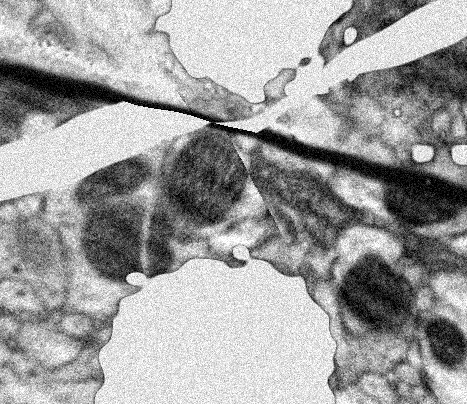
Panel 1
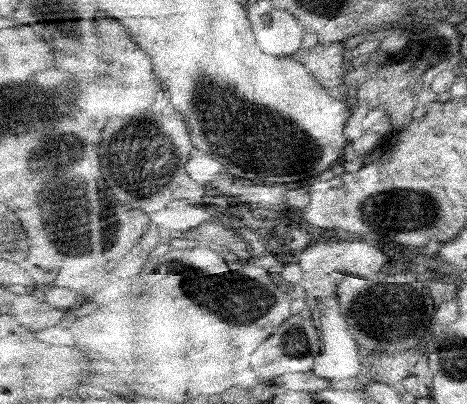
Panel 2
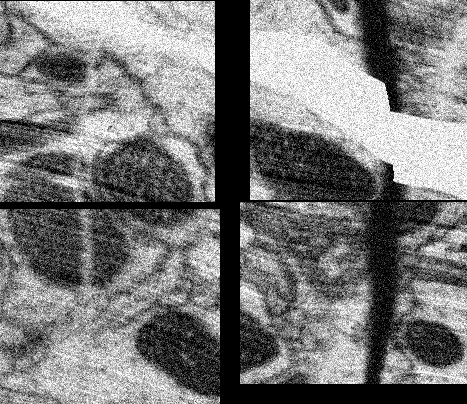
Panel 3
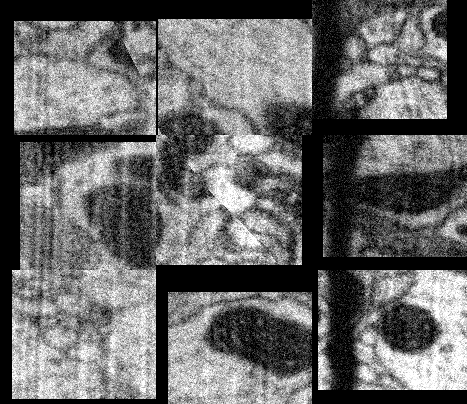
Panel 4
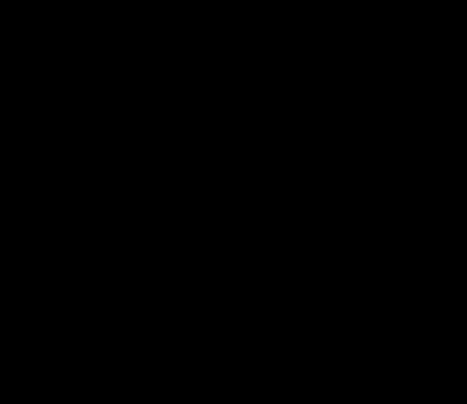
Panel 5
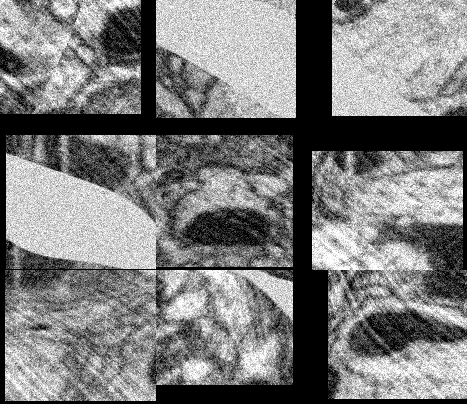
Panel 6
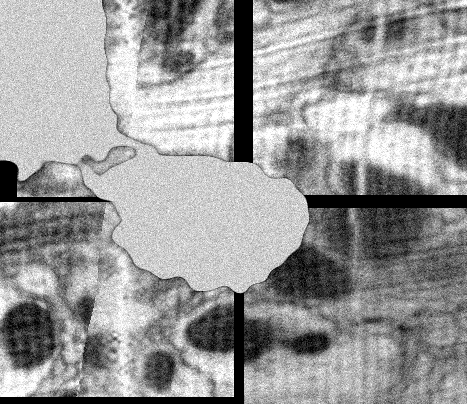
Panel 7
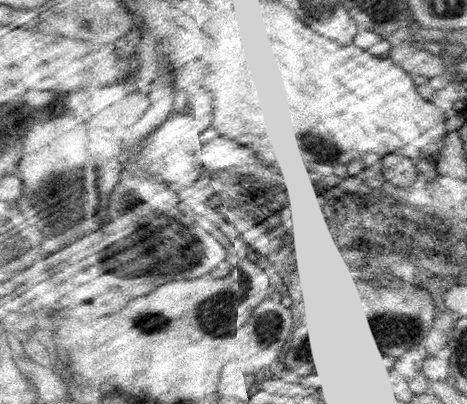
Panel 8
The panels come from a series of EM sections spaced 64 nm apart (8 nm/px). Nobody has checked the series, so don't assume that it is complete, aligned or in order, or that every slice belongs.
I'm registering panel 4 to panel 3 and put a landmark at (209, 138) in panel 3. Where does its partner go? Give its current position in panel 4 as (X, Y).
(255, 108)

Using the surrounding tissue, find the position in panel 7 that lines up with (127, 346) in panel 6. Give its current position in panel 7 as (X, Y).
(461, 347)

